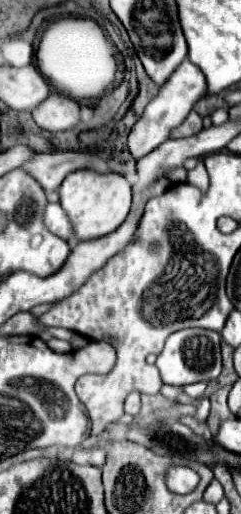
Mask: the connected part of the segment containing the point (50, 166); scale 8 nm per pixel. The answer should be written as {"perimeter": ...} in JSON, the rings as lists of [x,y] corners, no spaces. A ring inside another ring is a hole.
{"perimeter":[[[59,151],[59,153],[41,153],[35,155],[33,161],[25,163],[23,169],[31,173],[45,191],[55,191],[63,183],[63,179],[75,169],[83,169],[91,163],[89,151]],[[77,159],[77,165],[75,165]]]}

